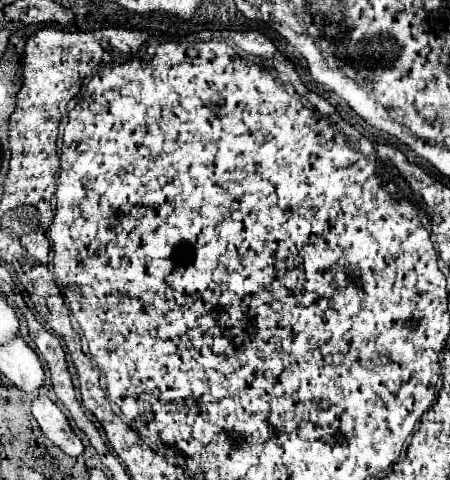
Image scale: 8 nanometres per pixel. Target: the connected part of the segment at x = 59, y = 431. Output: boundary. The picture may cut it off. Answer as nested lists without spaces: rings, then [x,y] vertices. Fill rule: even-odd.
[[[38,397],[34,403],[36,405],[32,405],[32,415],[38,421],[42,433],[54,445],[58,445],[66,455],[78,457],[84,451],[84,445],[72,431],[70,423],[68,423],[66,415],[60,411],[60,407],[56,407],[48,397]]]

